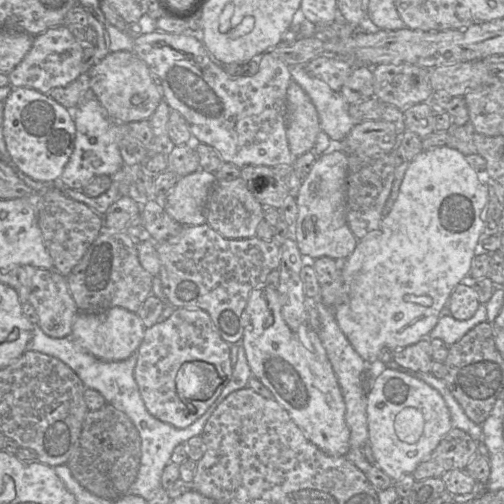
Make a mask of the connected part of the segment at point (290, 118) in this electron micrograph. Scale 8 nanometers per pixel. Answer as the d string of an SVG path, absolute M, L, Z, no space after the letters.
M295 81L287 91L287 139L294 158L312 151L321 126L310 97Z

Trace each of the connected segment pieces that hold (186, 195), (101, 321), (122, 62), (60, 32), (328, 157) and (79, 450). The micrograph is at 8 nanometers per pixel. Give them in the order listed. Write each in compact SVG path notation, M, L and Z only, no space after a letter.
M202 169L180 177L173 189L161 199L165 211L180 225L206 223L206 204L216 182L213 173Z
M112 307L101 312L79 311L73 322L71 337L74 345L84 348L102 361L122 361L138 350L145 329L137 313L122 307Z
M117 51L94 64L84 75L88 86L108 116L115 122L130 123L149 120L163 100L163 93L155 85L148 66L134 52Z
M64 25L53 27L34 36L33 44L23 60L10 72L12 88L33 88L43 94L57 87L65 87L81 77L81 61L84 48Z
M333 144L324 154L317 157L312 170L302 181L299 193L296 197L298 215L291 229L291 236L297 243L300 253L317 259L323 256L343 262L355 250L358 239L351 231L346 220L346 189L348 174L348 155L342 149L342 144Z
M106 403L99 410L87 412L77 447L67 466L77 482L90 493L115 501L129 494L140 459L141 439L135 425L124 412Z

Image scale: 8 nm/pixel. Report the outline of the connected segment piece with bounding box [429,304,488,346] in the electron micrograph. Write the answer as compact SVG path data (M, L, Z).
M480 304L474 316L466 321L457 320L452 315L441 316L429 334L430 340L441 339L447 346L458 342L468 331L477 324L487 321L486 304Z

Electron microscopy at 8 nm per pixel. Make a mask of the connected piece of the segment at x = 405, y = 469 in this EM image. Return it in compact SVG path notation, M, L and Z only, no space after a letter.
M388 368L372 384L366 416L368 442L376 466L393 482L412 475L452 429L450 412L437 390L413 375Z

